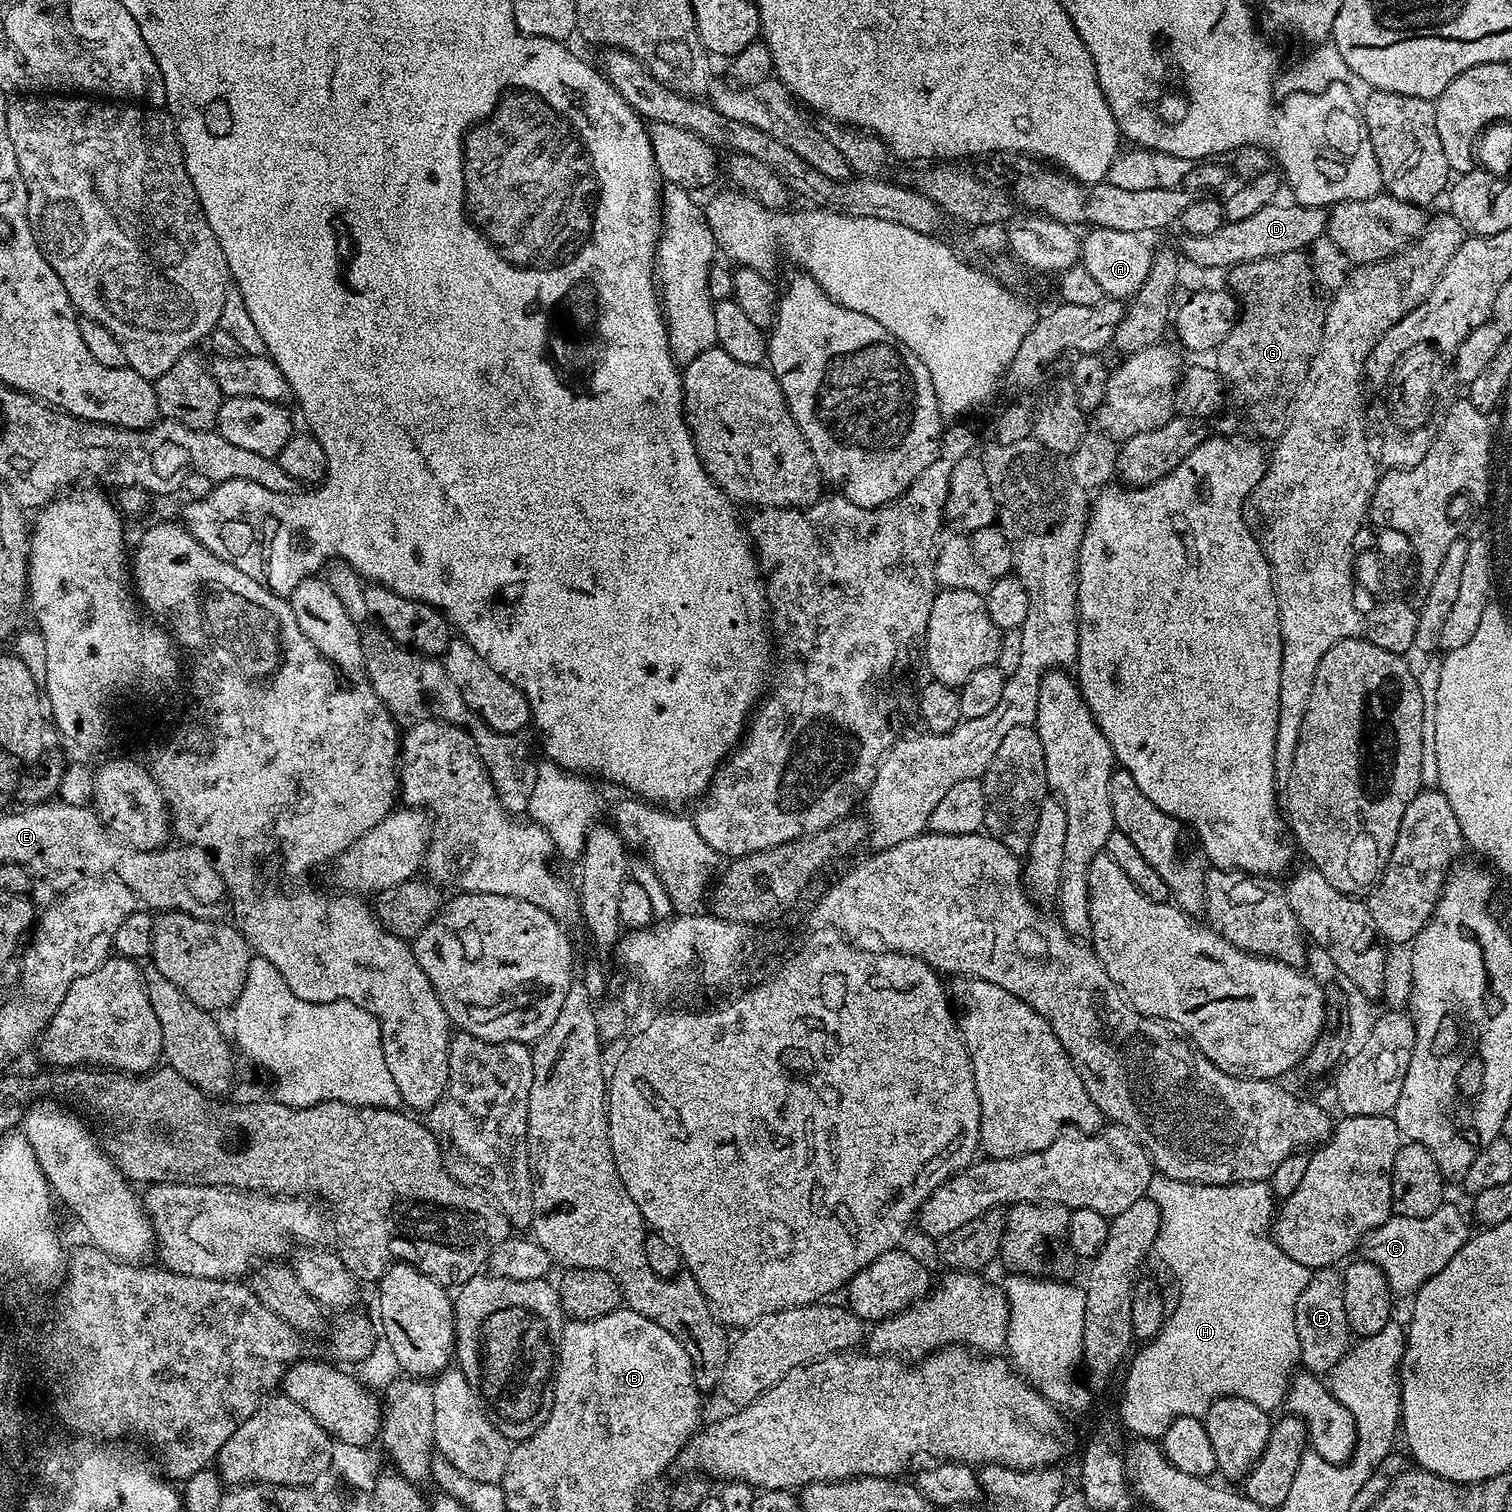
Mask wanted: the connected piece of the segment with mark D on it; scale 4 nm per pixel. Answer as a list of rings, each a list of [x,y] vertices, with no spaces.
[[[1273,202],[1262,206],[1250,218],[1242,218],[1242,222],[1226,222],[1214,234],[1201,236],[1181,235],[1178,241],[1179,251],[1183,259],[1200,268],[1224,268],[1231,270],[1237,264],[1245,264],[1251,260],[1270,258],[1278,254],[1304,252],[1311,249],[1312,243],[1328,231],[1328,212],[1323,208],[1306,206],[1303,208],[1295,202],[1280,204]]]

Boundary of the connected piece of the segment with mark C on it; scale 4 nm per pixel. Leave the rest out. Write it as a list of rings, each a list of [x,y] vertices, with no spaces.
[[[1446,1202],[1426,1218],[1402,1218],[1393,1214],[1386,1222],[1382,1222],[1382,1226],[1378,1226],[1369,1236],[1364,1237],[1362,1256],[1363,1259],[1374,1262],[1374,1266],[1378,1266],[1382,1274],[1386,1274],[1388,1285],[1397,1297],[1411,1297],[1427,1280],[1434,1278],[1434,1274],[1438,1274],[1438,1270],[1442,1270],[1442,1266],[1446,1266],[1446,1262],[1450,1262],[1450,1258],[1454,1258],[1454,1254],[1458,1254],[1462,1246],[1466,1246],[1468,1237],[1473,1235],[1473,1232],[1474,1224],[1469,1213],[1467,1216],[1458,1205]]]

